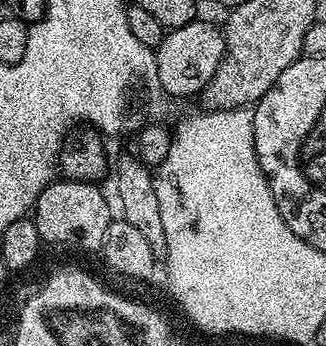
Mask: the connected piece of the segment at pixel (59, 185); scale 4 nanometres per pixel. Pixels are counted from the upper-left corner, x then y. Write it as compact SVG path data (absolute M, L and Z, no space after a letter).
M59 178L39 193L32 208L32 218L43 244L55 243L58 247L75 247L78 251L101 252L102 242L112 222L110 203L94 181Z

